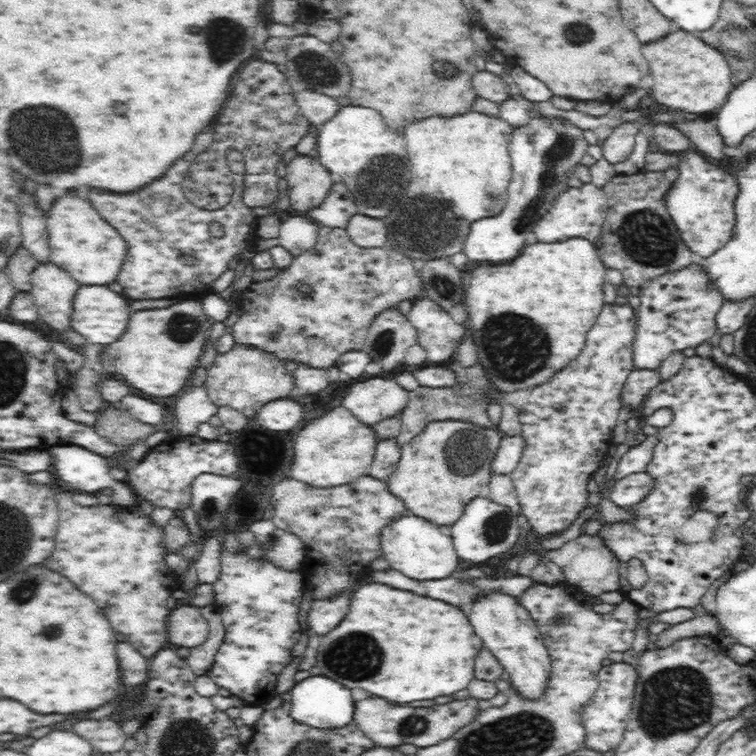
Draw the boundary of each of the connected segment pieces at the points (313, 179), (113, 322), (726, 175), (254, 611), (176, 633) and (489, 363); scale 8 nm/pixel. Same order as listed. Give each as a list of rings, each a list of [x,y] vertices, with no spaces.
[[[297,154],[288,164],[285,179],[290,207],[309,211],[330,196],[331,172],[316,157]]]
[[[81,285],[73,300],[71,325],[73,330],[86,338],[87,343],[108,347],[109,344],[116,343],[116,340],[126,332],[130,314],[132,310],[128,306],[128,300],[124,300],[122,293],[98,285]]]
[[[696,150],[681,152],[679,177],[665,196],[665,206],[686,246],[701,258],[713,255],[733,238],[740,187],[733,171],[716,167]]]
[[[237,531],[224,534],[222,551],[222,568],[220,578],[213,584],[214,607],[222,616],[225,626],[224,640],[214,656],[214,664],[208,670],[208,676],[214,682],[229,690],[231,695],[240,697],[250,706],[260,706],[270,695],[274,694],[279,674],[294,660],[294,648],[303,638],[303,630],[298,619],[300,602],[302,602],[303,580],[300,571],[284,571],[268,561],[253,559],[246,552],[240,552]]]
[[[182,605],[171,610],[167,624],[169,645],[192,648],[202,644],[209,635],[208,621],[199,607]]]
[[[584,238],[564,242],[540,242],[525,245],[510,264],[477,265],[466,278],[465,302],[468,315],[466,328],[476,343],[478,362],[488,372],[492,390],[510,394],[516,390],[545,385],[585,347],[588,331],[604,306],[602,286],[606,282],[606,266],[599,251]]]

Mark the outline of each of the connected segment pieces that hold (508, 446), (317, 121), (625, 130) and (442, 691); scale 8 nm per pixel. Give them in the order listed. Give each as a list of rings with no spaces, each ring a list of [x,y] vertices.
[[[522,434],[517,436],[504,436],[500,447],[490,462],[491,476],[494,474],[512,474],[526,450],[526,440]]]
[[[299,87],[297,99],[298,106],[303,110],[302,114],[317,128],[334,118],[343,107],[338,104],[338,100],[307,87]]]
[[[622,123],[613,129],[613,133],[601,144],[603,157],[612,164],[628,160],[635,147],[635,138],[639,130],[637,125]]]
[[[372,582],[352,592],[342,622],[319,638],[315,671],[350,690],[362,688],[394,705],[408,704],[464,690],[474,678],[474,658],[482,648],[462,610]]]

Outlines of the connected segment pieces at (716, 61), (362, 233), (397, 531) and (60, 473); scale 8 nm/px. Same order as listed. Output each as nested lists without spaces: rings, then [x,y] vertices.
[[[678,30],[657,40],[643,44],[642,52],[649,65],[649,73],[655,82],[650,88],[651,96],[668,110],[684,110],[703,115],[718,112],[734,90],[729,63],[720,50],[715,50],[698,35]]]
[[[358,213],[350,217],[345,231],[352,243],[365,249],[382,247],[387,243],[383,219]]]
[[[412,514],[403,516],[384,528],[381,540],[384,557],[391,565],[390,568],[402,573],[408,579],[414,579],[414,582],[448,579],[457,574],[460,560],[451,536],[424,519]]]
[[[62,444],[47,449],[52,454],[53,464],[51,471],[54,476],[64,480],[70,488],[84,492],[84,494],[98,495],[105,488],[112,490],[115,480],[110,476],[111,468],[106,459],[99,454],[86,451],[84,448]]]

